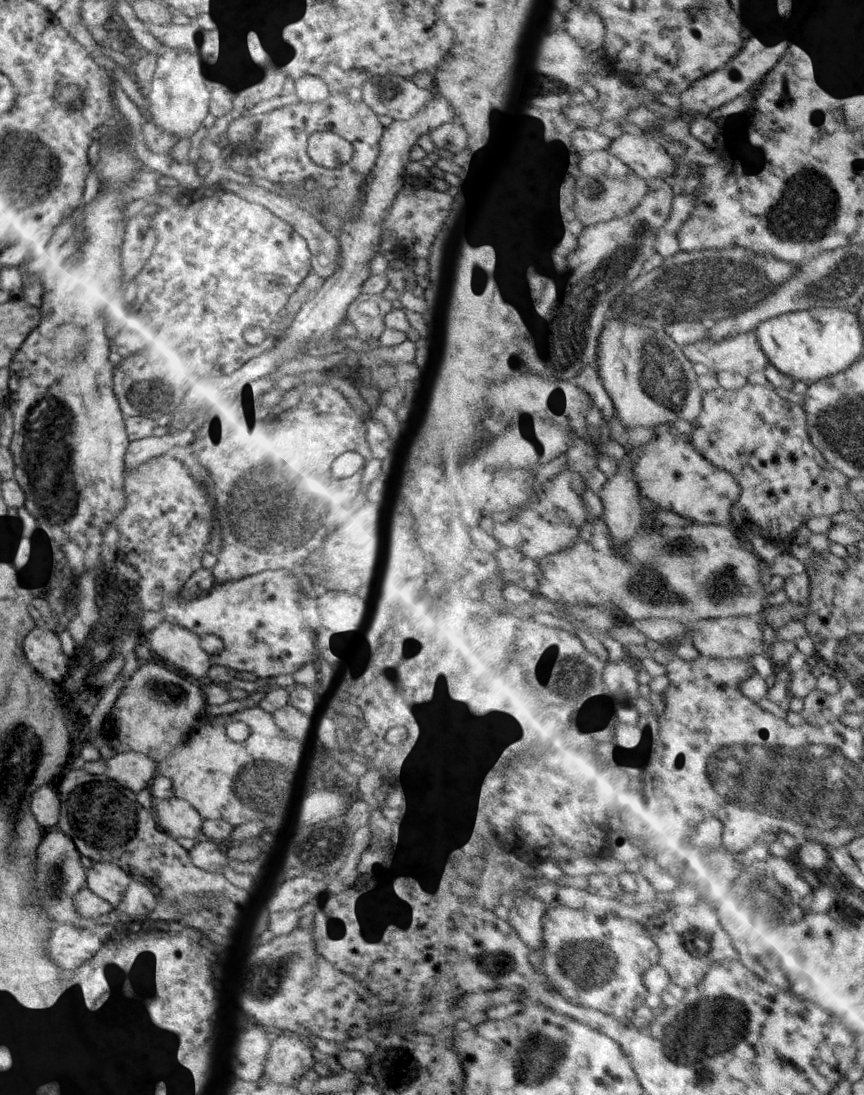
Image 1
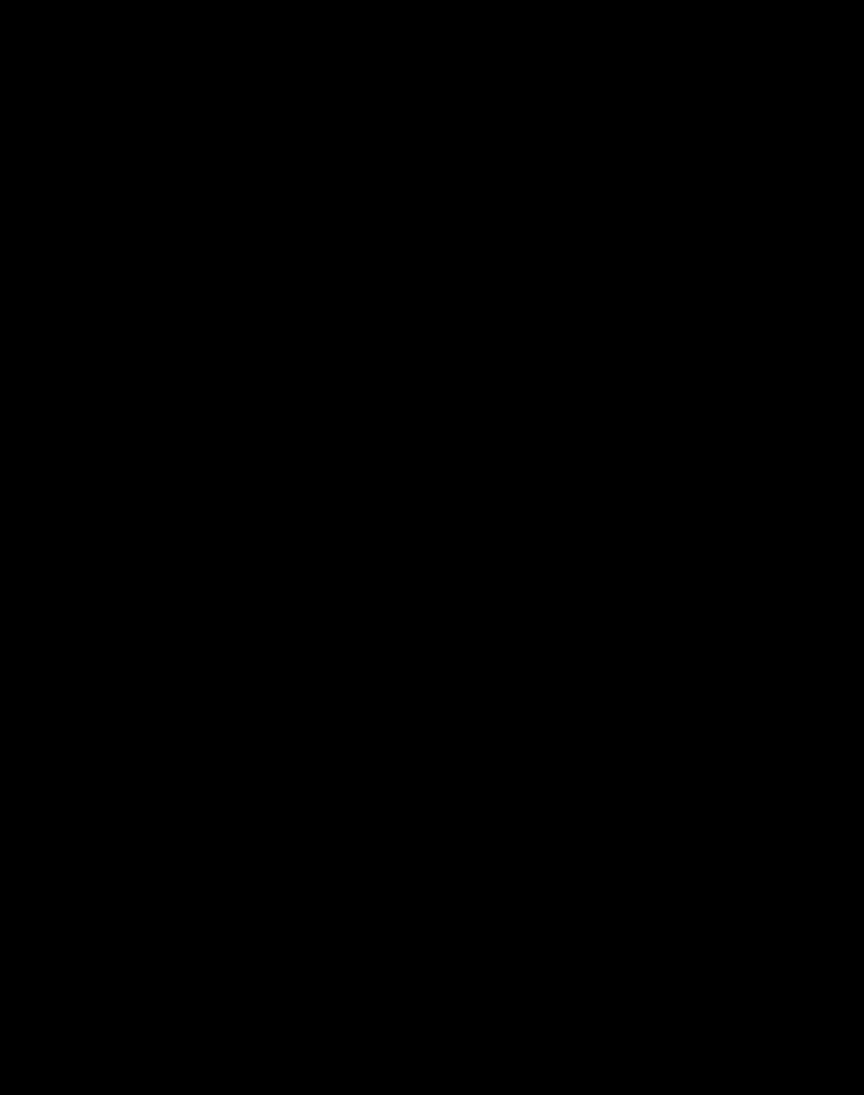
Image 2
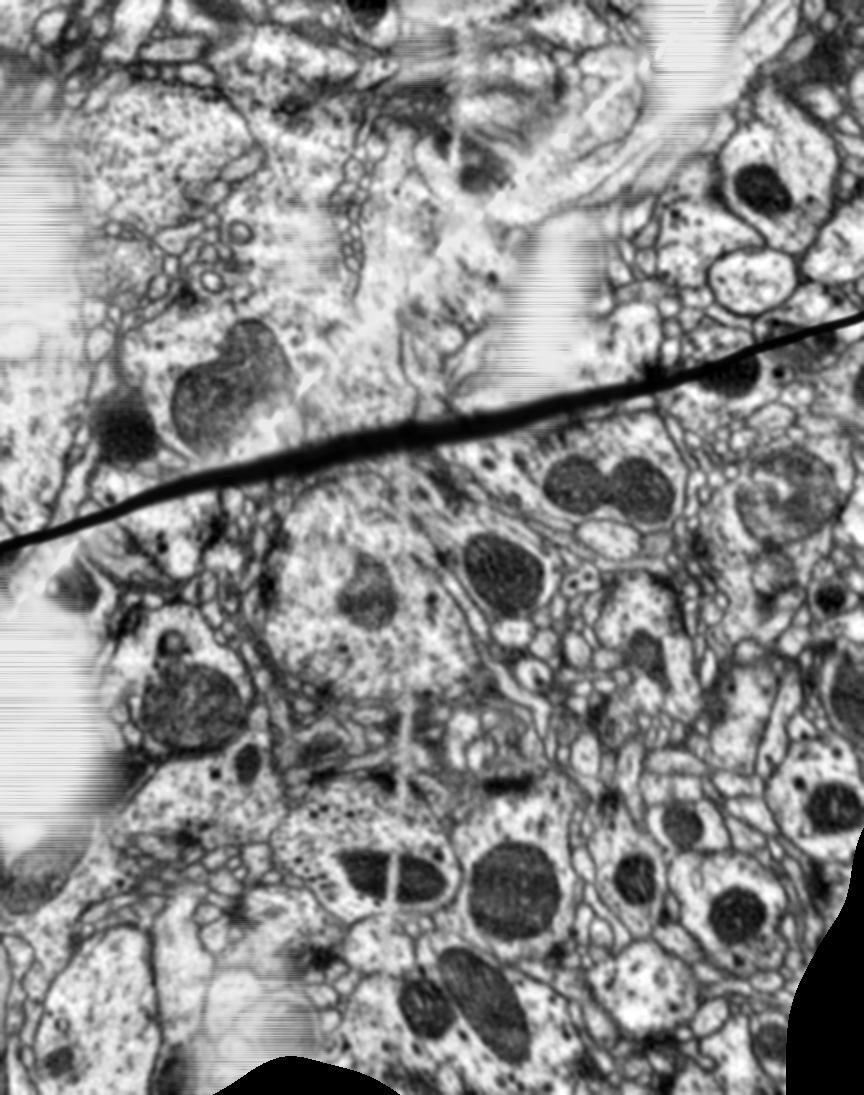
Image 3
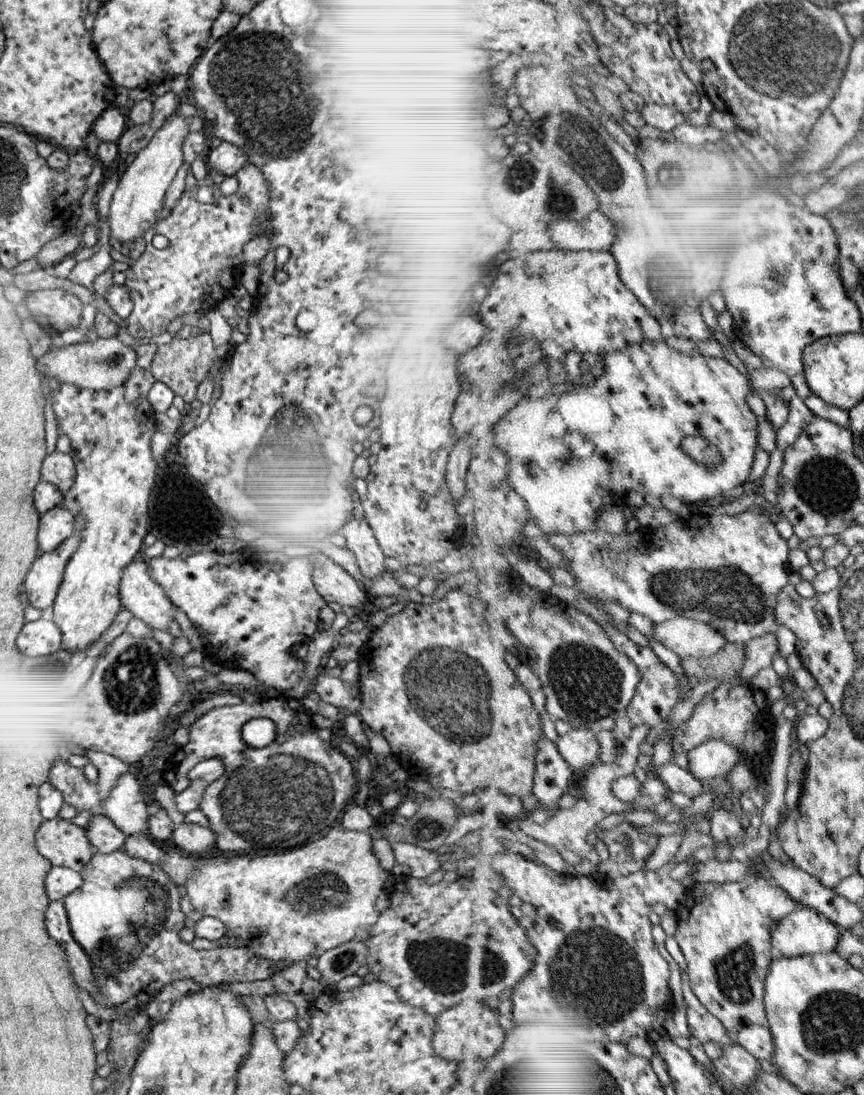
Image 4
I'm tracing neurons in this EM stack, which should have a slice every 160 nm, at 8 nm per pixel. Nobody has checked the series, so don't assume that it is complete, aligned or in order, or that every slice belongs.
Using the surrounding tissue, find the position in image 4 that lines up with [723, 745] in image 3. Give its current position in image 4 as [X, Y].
[825, 851]

